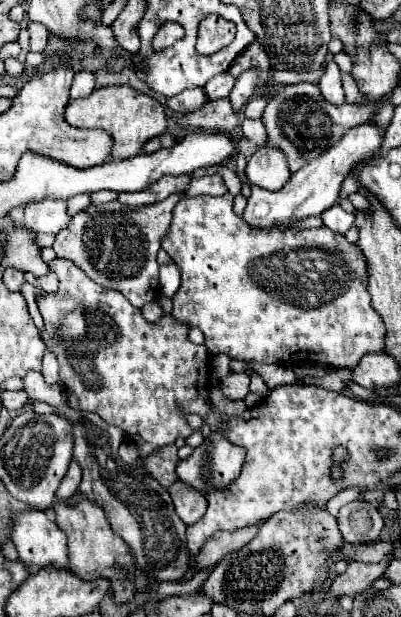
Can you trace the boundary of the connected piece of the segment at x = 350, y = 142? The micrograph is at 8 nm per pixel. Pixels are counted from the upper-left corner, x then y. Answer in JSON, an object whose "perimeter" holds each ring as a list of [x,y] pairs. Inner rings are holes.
{"perimeter":[[[364,123],[362,127],[358,125],[358,127],[350,129],[346,133],[346,137],[342,137],[342,141],[332,145],[326,153],[322,153],[310,165],[296,171],[292,175],[292,179],[280,191],[268,191],[268,189],[252,187],[252,195],[250,195],[248,205],[242,213],[244,221],[252,229],[272,229],[272,227],[292,229],[294,223],[300,223],[312,215],[322,215],[326,209],[336,205],[336,201],[340,197],[342,181],[346,179],[350,169],[356,163],[376,155],[382,137],[384,137],[384,133],[380,129],[376,129],[372,123]]]}

